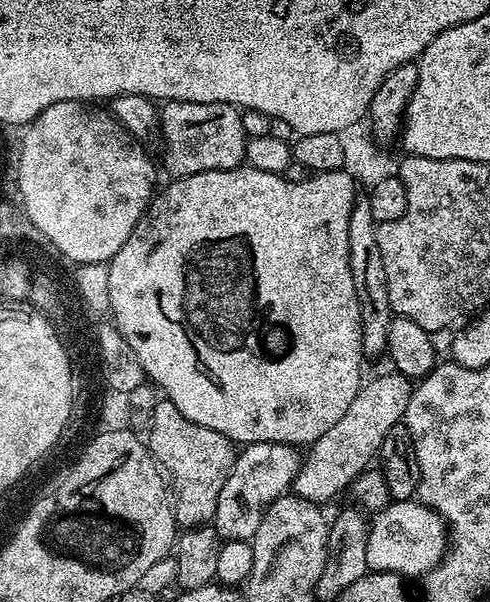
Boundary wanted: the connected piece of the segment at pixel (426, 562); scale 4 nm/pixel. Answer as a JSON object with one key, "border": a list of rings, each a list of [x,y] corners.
{"border":[[[391,501],[369,520],[366,532],[366,566],[393,575],[426,576],[448,550],[448,531],[441,515],[417,501]]]}

